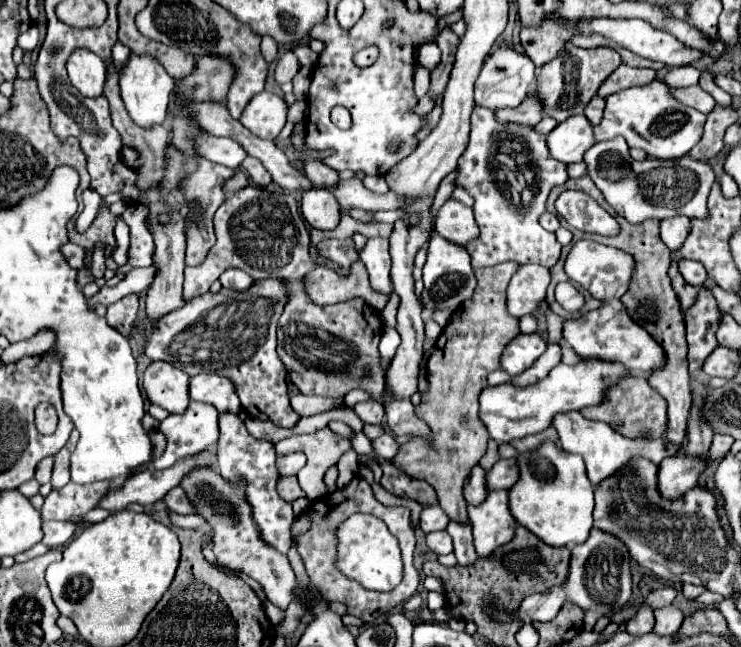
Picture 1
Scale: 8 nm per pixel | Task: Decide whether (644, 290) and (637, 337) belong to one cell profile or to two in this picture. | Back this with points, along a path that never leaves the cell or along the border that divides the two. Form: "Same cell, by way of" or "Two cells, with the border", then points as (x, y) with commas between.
Two cells, with the border (620, 300), (626, 308), (628, 315), (637, 324), (645, 328), (665, 349), (667, 357), (665, 367), (661, 368), (660, 371), (654, 371), (648, 377)

